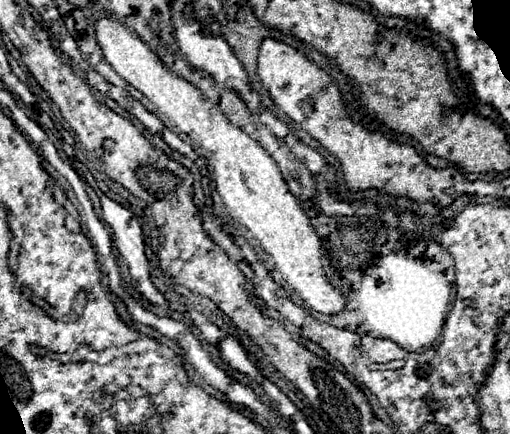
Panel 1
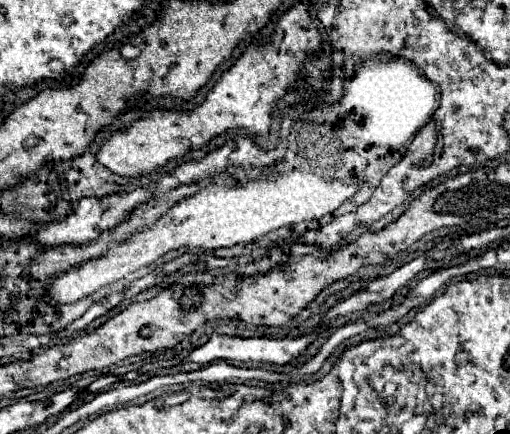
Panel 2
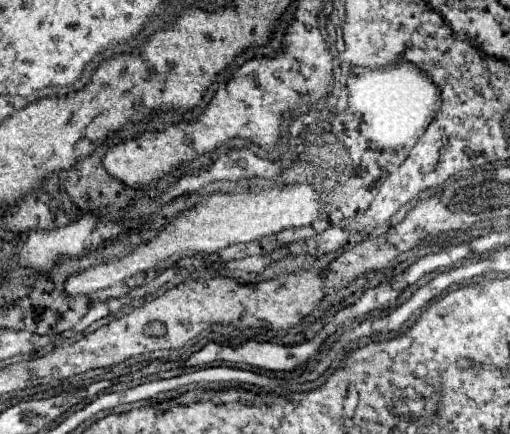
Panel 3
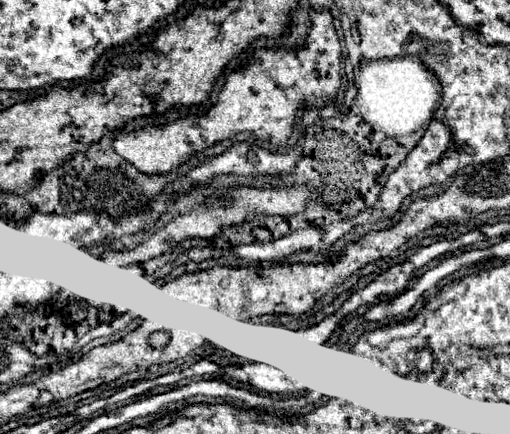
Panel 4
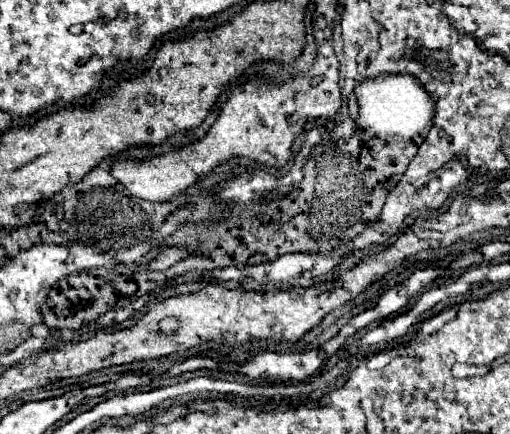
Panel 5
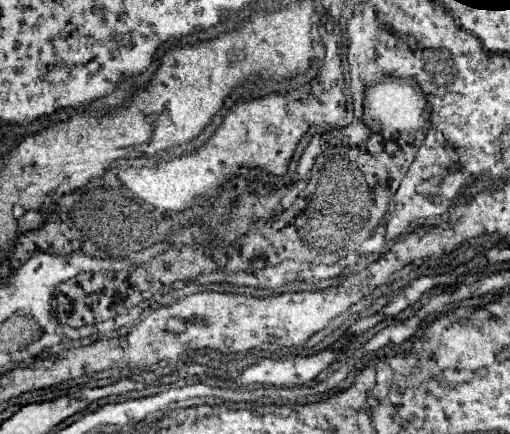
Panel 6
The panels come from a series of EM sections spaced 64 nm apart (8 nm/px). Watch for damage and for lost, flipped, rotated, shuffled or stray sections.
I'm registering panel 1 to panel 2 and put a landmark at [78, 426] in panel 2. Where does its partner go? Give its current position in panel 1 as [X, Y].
[0, 116]

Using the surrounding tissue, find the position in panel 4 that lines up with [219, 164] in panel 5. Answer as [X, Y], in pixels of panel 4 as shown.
[224, 148]

